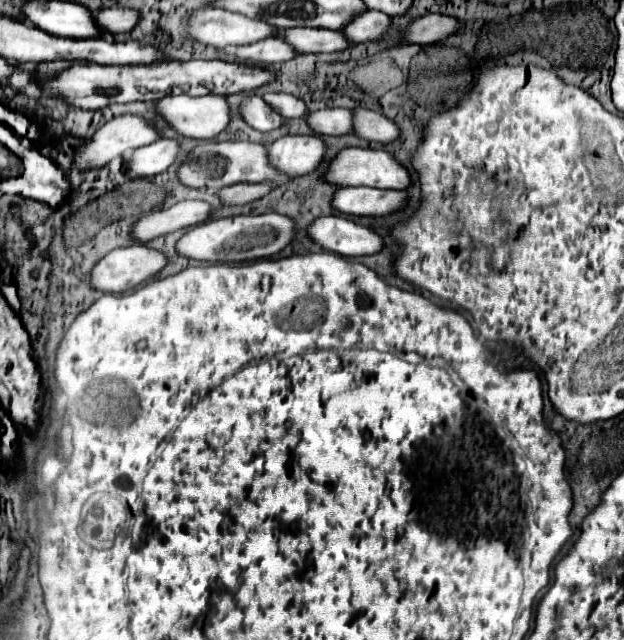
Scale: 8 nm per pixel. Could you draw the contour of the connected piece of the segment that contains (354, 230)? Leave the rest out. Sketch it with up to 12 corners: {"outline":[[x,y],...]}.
{"outline":[[338,216],[306,228],[312,242],[348,258],[376,254],[376,232]]}

